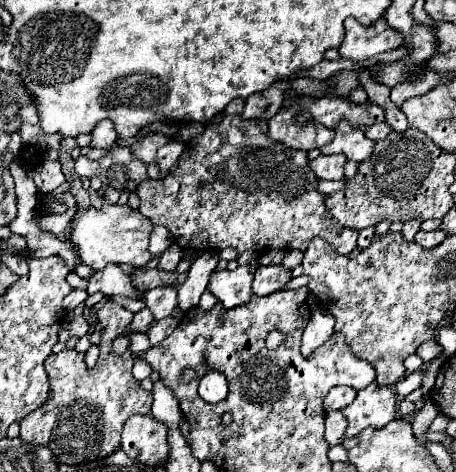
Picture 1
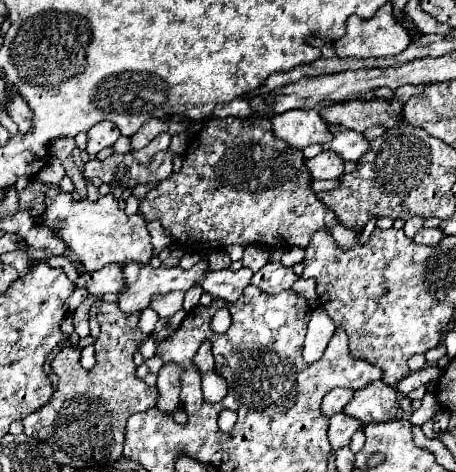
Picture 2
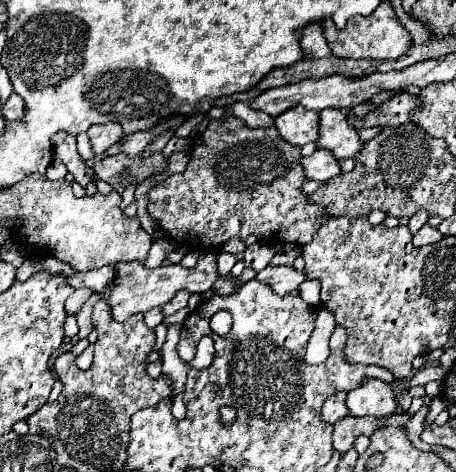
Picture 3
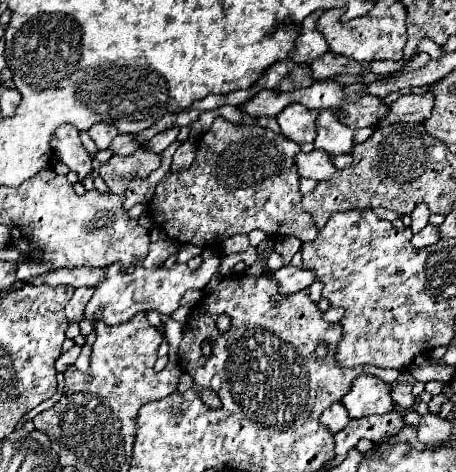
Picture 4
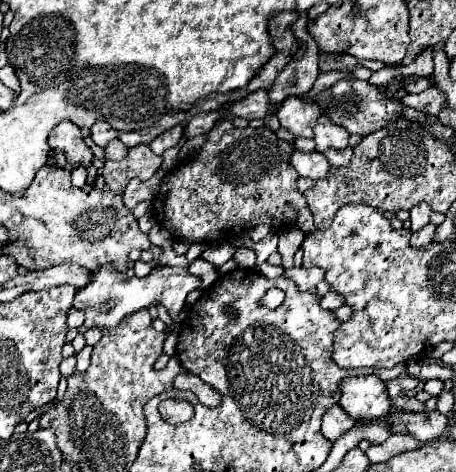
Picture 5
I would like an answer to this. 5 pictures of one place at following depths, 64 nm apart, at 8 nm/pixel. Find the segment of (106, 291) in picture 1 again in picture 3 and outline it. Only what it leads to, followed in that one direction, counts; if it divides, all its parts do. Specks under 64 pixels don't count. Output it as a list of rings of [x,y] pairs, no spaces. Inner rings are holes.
[[[104,266],[104,268],[98,268],[98,270],[76,272],[74,276],[68,276],[66,280],[72,288],[88,286],[94,292],[100,292],[100,288],[104,288],[104,284],[108,284],[108,280],[112,280],[112,266]]]

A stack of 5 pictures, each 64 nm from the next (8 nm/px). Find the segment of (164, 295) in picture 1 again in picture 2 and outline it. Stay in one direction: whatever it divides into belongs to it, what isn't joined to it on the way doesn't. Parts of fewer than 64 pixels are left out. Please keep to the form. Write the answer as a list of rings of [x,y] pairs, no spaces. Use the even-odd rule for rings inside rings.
[[[170,292],[168,296],[156,296],[150,308],[156,310],[160,318],[168,318],[174,316],[178,310],[182,310],[182,302],[184,302],[184,292]]]

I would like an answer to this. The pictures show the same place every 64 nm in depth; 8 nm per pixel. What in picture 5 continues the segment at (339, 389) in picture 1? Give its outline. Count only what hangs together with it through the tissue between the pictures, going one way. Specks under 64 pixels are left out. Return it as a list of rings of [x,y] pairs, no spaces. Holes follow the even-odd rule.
[[[336,404],[336,406],[332,406],[332,408],[324,414],[324,418],[322,418],[322,434],[328,436],[326,440],[336,442],[336,440],[338,440],[340,436],[344,436],[354,424],[356,424],[356,422]]]

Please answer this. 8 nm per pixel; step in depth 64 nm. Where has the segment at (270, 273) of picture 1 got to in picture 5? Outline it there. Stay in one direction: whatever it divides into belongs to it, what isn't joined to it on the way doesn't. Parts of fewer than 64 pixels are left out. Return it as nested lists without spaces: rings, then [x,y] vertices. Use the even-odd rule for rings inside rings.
[[[290,268],[284,272],[284,276],[292,278],[300,290],[316,290],[316,284],[324,280],[324,270],[322,268]]]

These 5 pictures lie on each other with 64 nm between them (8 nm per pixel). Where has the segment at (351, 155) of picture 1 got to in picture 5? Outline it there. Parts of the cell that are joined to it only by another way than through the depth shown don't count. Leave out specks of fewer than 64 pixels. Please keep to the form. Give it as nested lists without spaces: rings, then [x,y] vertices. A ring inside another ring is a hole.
[[[320,116],[318,126],[314,128],[314,142],[316,152],[324,152],[326,148],[346,148],[348,146],[348,132],[344,128],[338,128],[328,120],[328,116]]]

